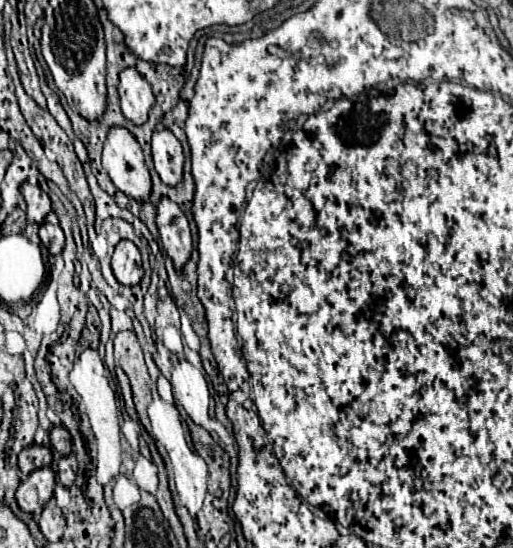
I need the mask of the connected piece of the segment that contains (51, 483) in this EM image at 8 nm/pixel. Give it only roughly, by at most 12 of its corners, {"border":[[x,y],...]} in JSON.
{"border":[[42,466],[22,480],[16,502],[40,514],[56,486],[54,470]]}

